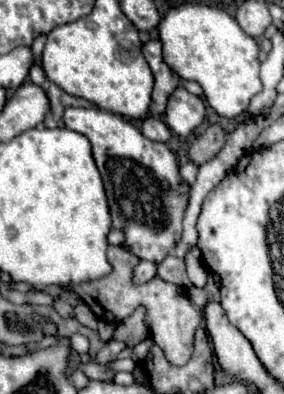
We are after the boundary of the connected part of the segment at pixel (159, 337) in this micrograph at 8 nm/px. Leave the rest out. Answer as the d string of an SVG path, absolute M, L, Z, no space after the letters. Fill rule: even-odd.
M122 246L108 248L108 262L112 264L112 272L108 276L102 276L98 280L90 280L90 282L82 282L82 284L70 286L70 288L90 306L90 310L98 318L108 320L108 322L110 320L122 322L138 306L144 306L146 308L146 324L150 326L154 342L164 350L166 358L172 364L176 364L176 366L186 364L192 356L194 330L198 328L198 324L202 320L202 312L196 310L192 306L192 302L188 300L188 294L172 282L164 282L160 278L154 278L156 282L148 282L142 286L128 284L128 280L132 280L132 268L138 264L138 258L132 256L130 252L126 252Z

